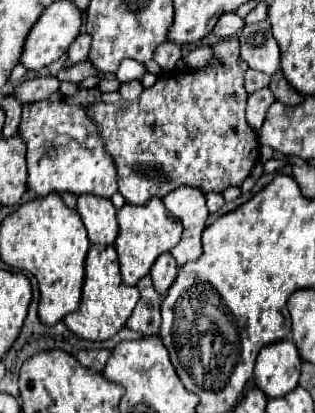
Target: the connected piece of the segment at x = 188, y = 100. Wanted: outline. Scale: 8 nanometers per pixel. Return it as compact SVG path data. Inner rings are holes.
M227 38L227 40L221 40L221 42L213 44L211 48L213 48L213 58L211 58L211 62L209 62L205 68L201 68L201 70L175 70L175 76L173 76L171 72L159 74L155 86L145 88L137 100L121 100L121 102L115 102L115 104L97 102L97 104L91 104L91 106L85 106L87 116L95 122L97 132L99 132L101 138L103 138L103 144L105 144L107 154L113 158L115 166L117 166L117 184L119 184L119 192L123 194L123 198L125 198L129 204L141 206L141 204L145 204L145 202L151 200L151 198L165 198L169 192L173 192L173 190L179 188L179 186L193 186L193 188L199 188L199 190L205 192L205 194L207 194L207 192L223 192L223 190L229 188L229 186L241 186L243 180L251 174L255 162L259 160L259 140L257 140L257 134L253 132L253 128L251 128L251 126L247 124L247 120L245 120L247 92L245 92L245 88L243 88L243 74L245 74L245 70L247 70L247 62L239 56L239 40L237 40L237 38Z

